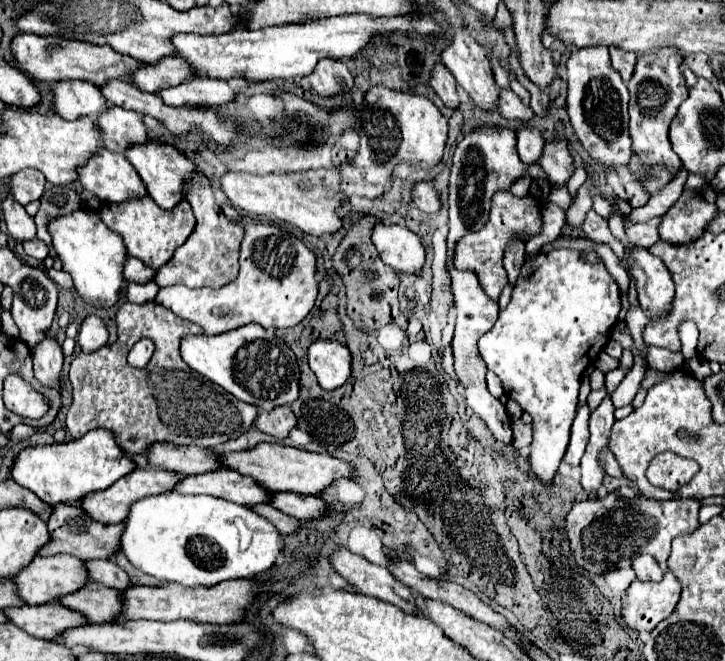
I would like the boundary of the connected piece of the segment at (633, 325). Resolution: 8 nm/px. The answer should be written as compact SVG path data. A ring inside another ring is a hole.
M630 278L629 286L629 304L630 307L626 315L626 323L636 348L640 350L642 358L644 358L644 362L646 362L646 349L644 348L645 342L643 340L643 330L649 322L649 319L638 304L636 287L634 286L634 280L632 280L632 278Z

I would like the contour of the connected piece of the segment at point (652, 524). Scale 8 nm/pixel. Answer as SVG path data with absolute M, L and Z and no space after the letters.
M610 492L602 500L578 502L568 512L566 538L576 564L592 574L632 566L632 558L638 554L650 554L660 566L664 566L670 554L672 538L698 528L698 510L698 500L628 500L618 492Z

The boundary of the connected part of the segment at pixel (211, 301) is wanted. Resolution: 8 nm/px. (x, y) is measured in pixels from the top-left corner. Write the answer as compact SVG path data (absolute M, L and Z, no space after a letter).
M232 206L222 208L225 216L233 222L242 224L246 230L246 238L242 242L240 248L240 272L238 278L216 288L200 288L200 290L192 290L188 286L166 286L158 290L156 300L160 304L164 304L166 308L170 308L172 312L176 312L178 316L182 316L184 320L196 322L204 334L220 334L226 330L234 330L240 326L246 326L250 322L260 324L262 328L292 328L298 322L302 322L306 318L306 314L312 310L314 302L316 302L316 294L318 294L318 282L314 278L316 274L316 256L292 234L282 232L278 226L262 226L262 224L248 224L244 222L238 215L236 209Z

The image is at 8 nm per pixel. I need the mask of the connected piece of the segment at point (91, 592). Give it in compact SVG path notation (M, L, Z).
M88 580L80 590L56 598L62 606L80 612L86 622L112 622L120 612L120 592Z

